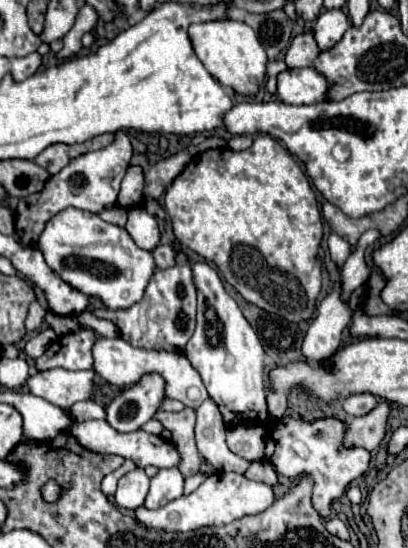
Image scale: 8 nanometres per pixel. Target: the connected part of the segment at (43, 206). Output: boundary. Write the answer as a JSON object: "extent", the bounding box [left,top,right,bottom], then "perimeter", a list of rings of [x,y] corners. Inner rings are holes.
{"extent":[16,130,132,246],"perimeter":[[[118,130],[114,134],[114,142],[110,146],[100,148],[96,152],[82,154],[74,158],[66,168],[62,168],[58,174],[46,182],[46,186],[38,194],[30,194],[26,198],[20,198],[18,208],[16,208],[16,232],[26,246],[34,246],[38,242],[40,232],[44,230],[44,224],[58,214],[60,210],[74,206],[74,208],[84,208],[90,212],[102,212],[104,208],[116,206],[116,196],[120,190],[120,182],[126,174],[126,168],[130,166],[132,158],[132,146],[126,136],[126,132]]]}

